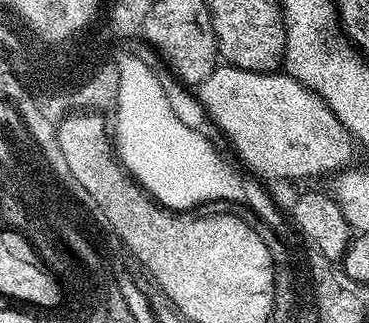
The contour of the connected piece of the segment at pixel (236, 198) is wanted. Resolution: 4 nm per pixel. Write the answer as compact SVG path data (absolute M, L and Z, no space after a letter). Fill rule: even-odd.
M136 55L121 56L122 85L119 110L112 121L112 144L116 156L126 172L158 202L159 205L175 211L194 211L197 205L206 205L209 201L221 203L234 201L236 204L249 205L257 211L264 210L266 197L258 190L259 182L253 176L242 178L224 158L221 157L219 146L204 139L197 131L180 123L172 108L168 105L164 88L161 87L156 69L144 63L143 58Z

